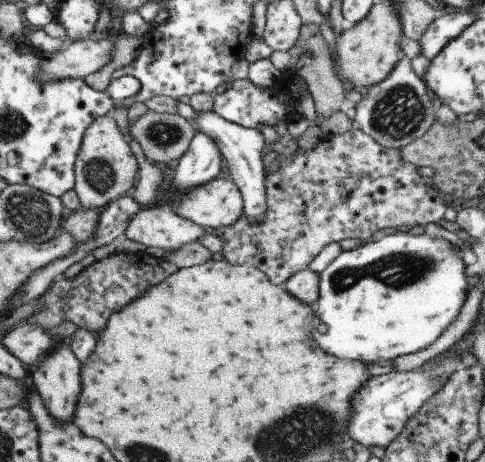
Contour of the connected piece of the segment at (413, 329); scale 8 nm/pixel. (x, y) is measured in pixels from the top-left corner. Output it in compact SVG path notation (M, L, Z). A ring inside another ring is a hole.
M404 230L404 233L398 235L390 235L384 239L376 240L376 242L368 242L361 244L358 248L342 252L336 261L331 262L330 267L324 270L320 283L320 295L318 301L312 306L316 313L316 325L312 325L316 329L316 341L336 357L352 361L362 361L362 363L380 363L391 362L396 357L408 355L408 353L416 353L425 347L428 347L434 339L438 339L438 335L458 317L460 307L464 305L466 299L466 291L468 291L468 283L466 283L466 275L464 275L464 263L460 257L460 251L454 249L456 245L446 241L444 237L434 237L428 235L426 231L422 233L412 233L412 230Z

